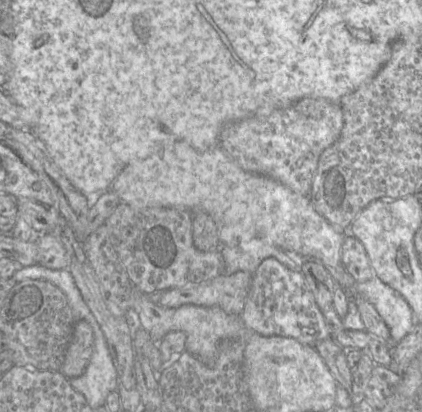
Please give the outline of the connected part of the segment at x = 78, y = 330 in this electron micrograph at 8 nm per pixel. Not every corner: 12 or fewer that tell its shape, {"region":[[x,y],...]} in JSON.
{"region":[[75,322],[60,373],[82,375],[93,347],[92,327]]}

